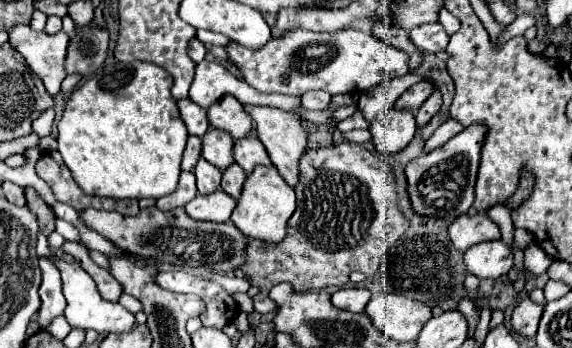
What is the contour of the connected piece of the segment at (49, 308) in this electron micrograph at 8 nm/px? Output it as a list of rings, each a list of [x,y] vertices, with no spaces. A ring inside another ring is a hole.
[[[39,257],[39,269],[41,269],[39,325],[41,329],[45,329],[53,317],[63,313],[65,297],[61,293],[61,277],[55,263],[49,257]]]

